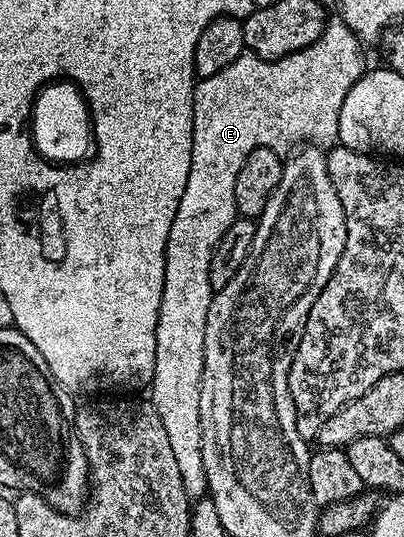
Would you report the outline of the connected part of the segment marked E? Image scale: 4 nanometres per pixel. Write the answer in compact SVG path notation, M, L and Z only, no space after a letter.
M334 17L327 22L322 31L322 35L312 45L300 49L291 55L285 55L283 59L262 59L253 53L244 53L232 61L220 73L212 73L212 77L198 79L194 85L194 124L192 125L192 169L188 169L188 185L184 185L184 197L180 197L180 209L176 209L176 221L172 221L172 233L168 233L168 245L166 246L166 264L164 265L164 293L160 301L160 313L158 314L158 324L156 325L156 365L152 376L152 387L154 383L154 395L152 402L154 408L160 413L164 421L164 429L168 429L168 441L172 444L172 453L176 456L176 466L180 468L180 477L184 481L184 493L189 495L191 500L197 501L207 494L206 474L204 473L204 449L202 448L202 426L200 425L200 385L202 384L202 370L204 369L204 329L206 328L206 318L210 308L210 300L214 297L214 286L210 284L210 266L212 265L212 253L216 245L224 237L224 233L234 224L236 212L236 173L240 173L240 165L252 153L252 149L257 147L274 147L276 141L273 135L295 135L306 145L314 144L323 149L329 148L337 140L338 126L340 125L340 105L344 105L344 97L352 85L364 74L362 67L363 44L354 36L352 29L347 23L343 23L341 18Z

